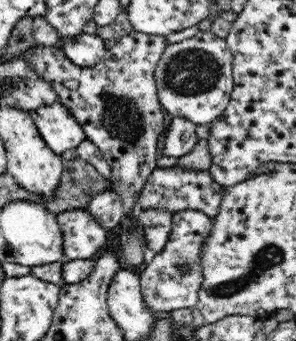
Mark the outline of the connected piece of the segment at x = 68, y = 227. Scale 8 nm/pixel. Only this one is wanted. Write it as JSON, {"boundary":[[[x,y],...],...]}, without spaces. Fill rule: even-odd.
{"boundary":[[[73,209],[57,214],[63,235],[63,254],[68,260],[90,259],[102,251],[106,229],[87,209]]]}

